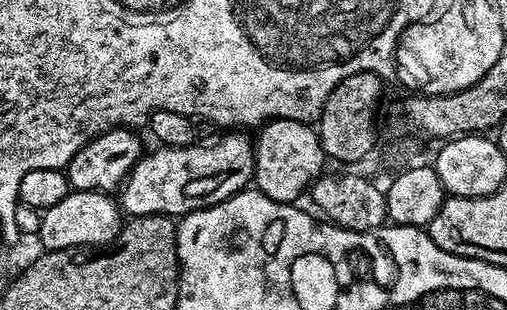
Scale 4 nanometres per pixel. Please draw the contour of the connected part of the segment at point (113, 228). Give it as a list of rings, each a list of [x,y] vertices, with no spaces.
[[[91,189],[90,191],[69,191],[62,203],[54,203],[54,207],[40,213],[40,229],[38,239],[45,250],[70,249],[79,250],[79,245],[96,245],[92,247],[108,247],[115,241],[122,228],[122,210],[115,200],[112,201],[107,192]]]

